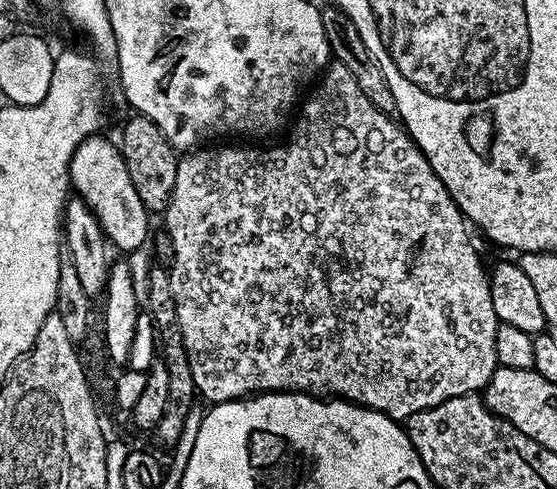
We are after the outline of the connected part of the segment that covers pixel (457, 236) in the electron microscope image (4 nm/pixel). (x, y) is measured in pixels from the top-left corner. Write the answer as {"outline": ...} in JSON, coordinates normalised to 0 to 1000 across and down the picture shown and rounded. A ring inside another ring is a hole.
{"outline":[[[592,131],[575,151],[567,174],[569,184],[549,202],[548,217],[544,217],[544,207],[522,262],[517,266],[517,272],[521,270],[519,290],[513,292],[512,305],[445,305],[440,297],[404,297],[411,292],[397,292],[391,294],[397,297],[391,305],[355,301],[334,311],[320,327],[314,382],[307,391],[307,415],[296,425],[293,450],[296,450],[296,468],[303,474],[303,493],[311,499],[312,526],[311,542],[307,540],[303,550],[303,569],[307,571],[307,595],[314,603],[314,636],[321,644],[321,669],[329,677],[329,710],[336,718],[336,742],[343,742],[343,775],[350,775],[355,806],[363,814],[368,810],[375,824],[431,820],[434,812],[451,812],[465,804],[551,804],[578,816],[605,814],[632,820],[634,826],[652,828],[657,836],[679,836],[682,845],[693,845],[697,853],[704,853],[707,861],[720,865],[738,849],[781,832],[811,812],[840,812],[869,798],[871,785],[878,781],[885,761],[896,753],[892,728],[889,726],[889,677],[896,658],[889,644],[889,628],[882,628],[882,595],[878,593],[874,550],[864,544],[864,526],[856,519],[847,489],[842,487],[844,462],[838,458],[835,438],[815,415],[813,401],[806,397],[803,382],[788,366],[788,358],[781,358],[774,333],[759,317],[756,303],[741,290],[740,280],[727,270],[725,262],[704,237],[691,233],[652,194],[652,186],[645,182],[645,172],[639,170],[636,153],[630,153],[630,147],[623,145],[623,137],[612,131]]]}

